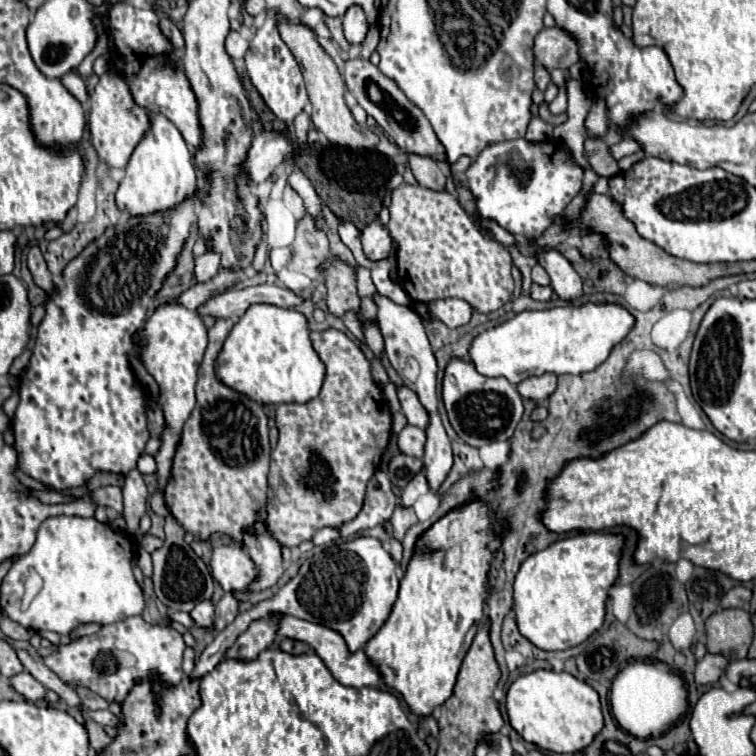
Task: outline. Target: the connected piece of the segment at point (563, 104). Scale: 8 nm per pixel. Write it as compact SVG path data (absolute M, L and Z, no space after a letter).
M561 86L557 98L551 102L551 114L563 114L565 110L567 110L567 90L565 86Z

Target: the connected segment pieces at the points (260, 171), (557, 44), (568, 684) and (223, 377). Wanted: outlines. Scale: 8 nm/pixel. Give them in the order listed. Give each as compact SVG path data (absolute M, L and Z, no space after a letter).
M263 132L263 136L253 136L251 146L247 150L247 158L243 162L247 184L255 188L267 178L271 178L275 166L283 162L285 152L289 150L291 150L291 144L285 134Z
M559 26L543 28L535 38L533 52L535 52L535 60L549 70L553 68L567 70L571 64L579 62L577 38Z
M533 670L529 674L521 674L507 690L505 708L513 730L523 740L557 754L587 748L587 744L591 744L595 734L603 728L597 692L567 672Z
M253 304L231 328L215 360L215 374L219 382L255 402L285 404L313 400L321 390L325 366L311 346L307 318L301 312Z

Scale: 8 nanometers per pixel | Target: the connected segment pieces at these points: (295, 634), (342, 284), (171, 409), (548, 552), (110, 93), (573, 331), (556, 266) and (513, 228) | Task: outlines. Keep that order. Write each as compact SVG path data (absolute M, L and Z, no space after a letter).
M283 616L279 620L279 628L277 628L277 636L279 638L289 638L289 640L297 640L297 642L305 642L323 662L325 666L331 670L333 678L337 682L341 682L343 686L353 686L353 688L365 688L365 686L377 686L381 676L375 672L375 668L369 664L367 656L363 650L355 654L351 654L347 650L347 644L343 640L343 636L339 636L339 632L331 632L331 628L323 628L321 624L311 624L307 620L299 620L295 616Z
M329 260L325 264L325 290L329 310L335 316L343 316L347 310L359 310L355 274L349 266Z
M165 304L159 306L145 322L143 332L139 336L147 338L147 346L143 348L143 364L149 370L149 374L157 380L161 388L159 406L163 408L167 428L161 436L161 448L155 456L157 460L157 482L159 490L163 492L167 478L171 474L171 460L175 456L177 444L179 444L179 430L191 416L195 408L195 382L197 382L197 370L203 362L203 354L207 348L207 326L203 324L203 316L195 310L185 308L183 304Z
M587 532L565 540L557 540L541 552L531 554L519 568L515 578L515 616L519 632L539 650L567 650L585 642L595 630L601 628L605 618L607 590L617 578L617 564L621 556L623 538L617 534Z
M105 72L99 78L99 84L89 94L89 102L91 102L89 130L91 130L93 146L99 154L99 160L103 160L107 166L125 168L131 158L133 148L137 146L137 142L143 138L143 134L149 128L149 116L145 108L135 104L129 86L117 72Z
M567 304L563 308L551 308L541 312L521 312L515 318L507 320L505 324L499 324L495 328L489 328L475 336L475 340L469 346L469 360L473 362L475 370L489 378L507 378L511 384L519 384L525 378L541 376L545 372L553 374L583 374L589 370L595 370L601 362L607 360L611 348L619 344L627 332L633 328L633 316L617 306L617 304L581 304L573 306Z
M555 250L541 252L539 264L547 270L547 274L551 278L551 286L561 300L573 302L583 296L583 284L581 284L579 274L559 252L555 252Z
M517 138L487 146L479 154L479 160L473 160L469 166L467 184L483 218L497 222L515 236L537 238L579 194L583 168L559 142L529 142L527 138Z

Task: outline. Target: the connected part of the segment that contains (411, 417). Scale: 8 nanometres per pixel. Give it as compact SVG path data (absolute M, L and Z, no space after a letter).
M399 388L399 402L401 402L401 410L407 416L409 424L425 430L431 422L429 412L425 410L425 406L419 402L417 394L411 388Z

